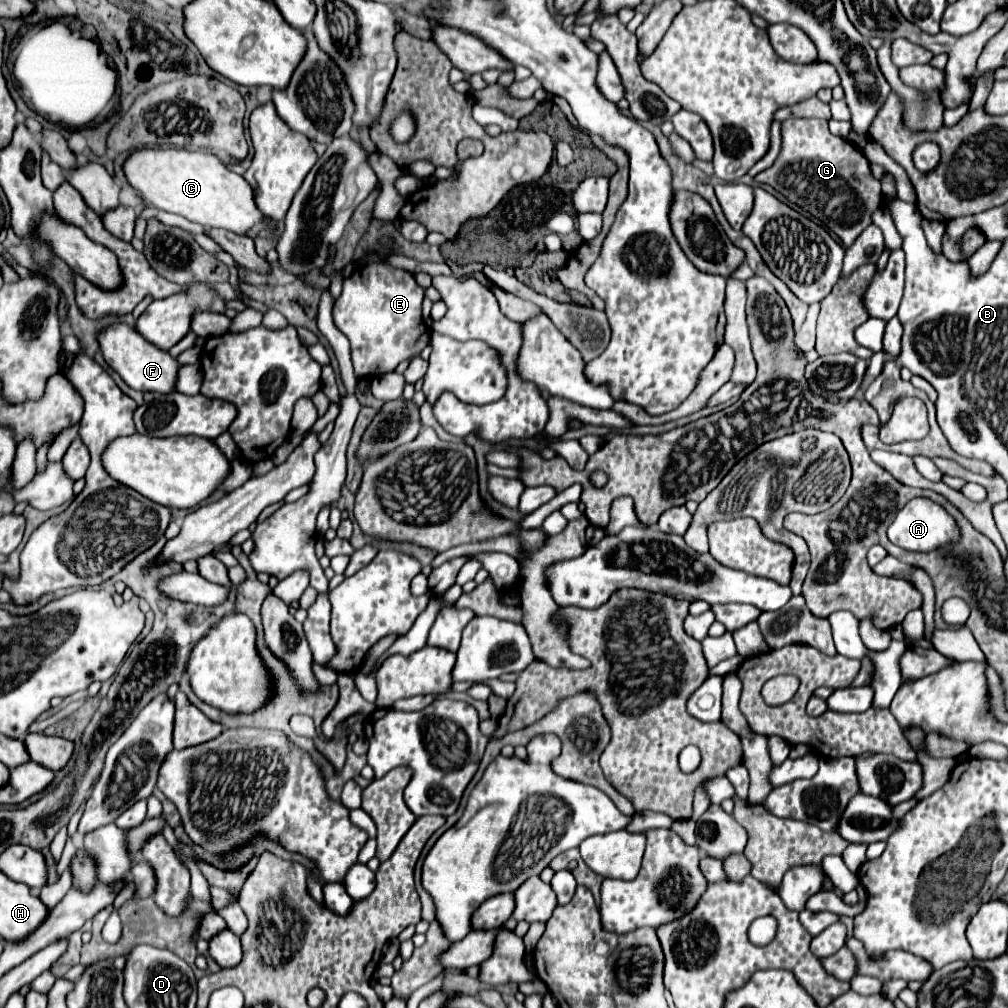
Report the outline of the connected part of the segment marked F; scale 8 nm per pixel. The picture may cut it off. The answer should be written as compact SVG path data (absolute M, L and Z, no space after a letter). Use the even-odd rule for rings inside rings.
M126 324L108 326L98 336L98 342L100 342L100 350L104 354L106 364L114 372L118 372L118 376L130 388L140 392L158 392L158 394L170 394L176 390L178 368L180 368L176 358L172 358L164 350L158 350L156 346L150 346L150 342L146 342L132 326L126 326Z

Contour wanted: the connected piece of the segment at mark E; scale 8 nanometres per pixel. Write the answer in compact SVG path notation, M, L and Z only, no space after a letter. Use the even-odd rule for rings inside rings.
M368 264L344 280L340 298L334 304L334 322L352 346L352 362L358 378L372 378L392 372L402 360L420 354L430 340L430 328L422 318L422 288L406 270L392 270L388 264Z

